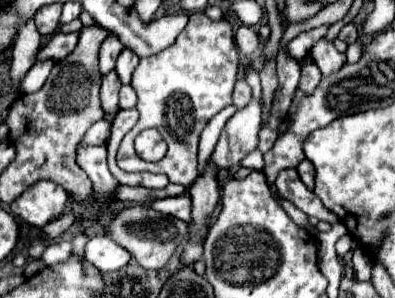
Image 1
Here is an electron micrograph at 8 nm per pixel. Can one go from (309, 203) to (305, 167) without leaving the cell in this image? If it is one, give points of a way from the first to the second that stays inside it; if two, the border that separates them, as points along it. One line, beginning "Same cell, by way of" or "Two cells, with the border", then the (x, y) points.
Two cells, with the border (296, 168), (296, 171), (298, 172), (298, 175), (300, 176), (302, 183), (304, 183), (304, 185), (306, 185), (306, 187), (309, 190), (313, 190)

